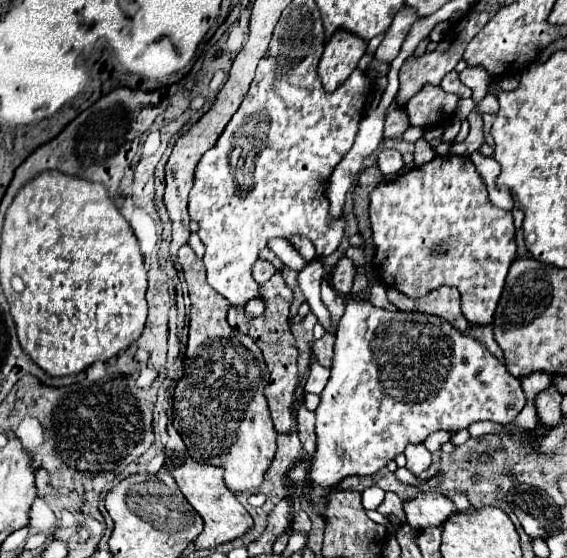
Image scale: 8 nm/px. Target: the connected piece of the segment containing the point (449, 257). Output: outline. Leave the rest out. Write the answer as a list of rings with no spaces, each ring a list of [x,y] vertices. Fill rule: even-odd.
[[[436,155],[432,161],[428,161],[428,163],[420,165],[420,167],[414,167],[406,175],[394,179],[394,181],[388,181],[388,183],[380,183],[370,193],[368,213],[370,213],[372,241],[374,241],[374,249],[376,249],[372,263],[378,269],[378,279],[382,283],[386,283],[386,287],[398,289],[400,293],[404,293],[410,299],[420,299],[420,297],[428,295],[432,289],[436,289],[440,285],[454,285],[462,295],[462,315],[468,319],[468,323],[472,323],[472,325],[488,325],[488,323],[492,323],[494,309],[498,305],[498,299],[500,299],[500,293],[502,293],[502,287],[504,287],[504,279],[508,275],[508,267],[510,267],[512,259],[516,257],[516,231],[514,231],[514,225],[512,225],[512,213],[504,211],[500,207],[494,207],[490,203],[486,185],[482,181],[480,173],[476,171],[476,165],[470,161],[470,157],[458,157],[458,155],[442,155],[440,157],[440,155]]]

